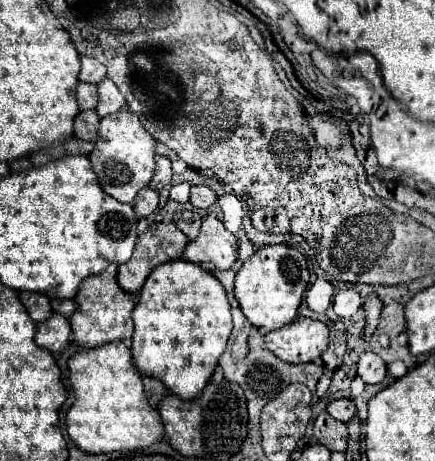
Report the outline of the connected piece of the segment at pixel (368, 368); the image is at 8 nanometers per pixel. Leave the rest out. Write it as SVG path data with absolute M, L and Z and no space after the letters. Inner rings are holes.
M362 353L358 361L358 375L364 383L380 383L386 375L386 363L376 353Z

